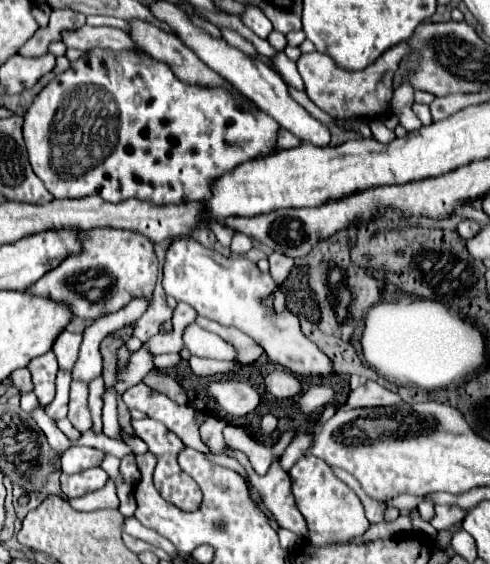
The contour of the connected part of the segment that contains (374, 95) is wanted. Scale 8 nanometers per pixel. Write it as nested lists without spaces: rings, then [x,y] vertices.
[[[408,42],[398,44],[396,48],[390,48],[384,52],[374,64],[366,66],[364,70],[350,72],[340,68],[328,54],[312,52],[302,54],[298,60],[298,72],[304,80],[304,92],[308,98],[326,114],[332,118],[350,118],[350,116],[362,116],[362,118],[378,118],[390,112],[390,100],[392,100],[392,76],[400,64],[400,60],[406,56]]]

